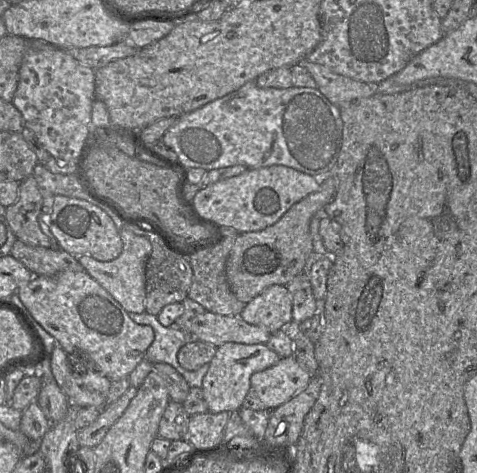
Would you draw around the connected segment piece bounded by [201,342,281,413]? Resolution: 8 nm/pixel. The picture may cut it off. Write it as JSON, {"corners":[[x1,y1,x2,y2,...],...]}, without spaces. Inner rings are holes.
{"corners":[[225,343,216,349,203,378,202,390,208,405,208,412,234,412,242,407,246,395,251,390,252,374,274,366,281,357,270,350,266,344]]}

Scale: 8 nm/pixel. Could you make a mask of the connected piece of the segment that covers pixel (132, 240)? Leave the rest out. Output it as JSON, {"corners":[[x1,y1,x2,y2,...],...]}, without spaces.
{"corners":[[128,229,120,230,120,237,123,243,121,254,111,261,98,261,90,256,75,256,84,267,85,271,97,281,127,313,145,312,146,279,145,269,147,260,151,254,152,246,150,241,135,234]]}

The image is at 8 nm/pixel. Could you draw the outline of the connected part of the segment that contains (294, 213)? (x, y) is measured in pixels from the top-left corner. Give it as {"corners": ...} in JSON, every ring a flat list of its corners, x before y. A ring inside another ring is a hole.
{"corners":[[329,175,320,179,319,189,293,204,275,224,260,231,238,234,228,256,225,270,232,292,244,304,250,302,269,286,276,284,286,285,304,271,306,262,313,252,310,221,313,216,323,214,325,206,333,199,336,193,335,176]]}

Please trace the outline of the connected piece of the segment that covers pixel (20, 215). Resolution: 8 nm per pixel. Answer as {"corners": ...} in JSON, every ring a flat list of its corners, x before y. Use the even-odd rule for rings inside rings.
{"corners":[[32,175,20,183,18,199,6,207,4,217,18,240,31,246,49,248,50,241,39,225,42,205,43,196]]}

